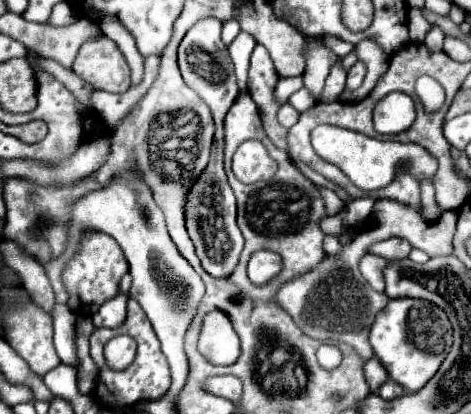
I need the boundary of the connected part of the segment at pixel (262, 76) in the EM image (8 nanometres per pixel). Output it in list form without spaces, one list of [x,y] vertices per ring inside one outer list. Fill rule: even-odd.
[[[256,44],[254,54],[250,58],[250,70],[248,70],[248,92],[252,94],[268,138],[282,150],[286,150],[286,128],[282,128],[276,120],[278,106],[272,100],[274,86],[278,82],[278,72],[274,70],[274,62],[268,54],[268,50],[260,44]]]

